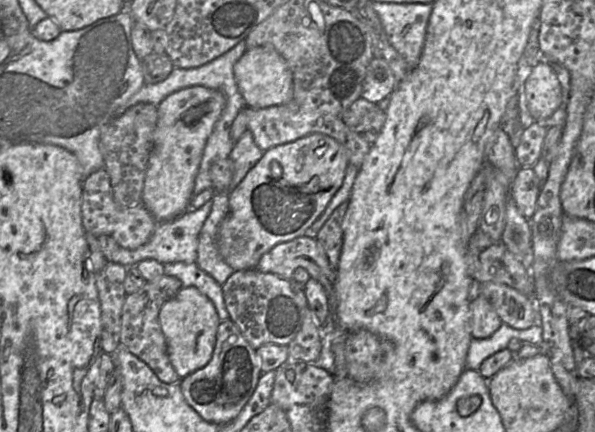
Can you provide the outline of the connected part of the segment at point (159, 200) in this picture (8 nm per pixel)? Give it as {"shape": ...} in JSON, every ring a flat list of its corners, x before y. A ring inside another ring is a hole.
{"shape":[[191,87,167,96,158,106,142,202,157,223,174,220,190,209,195,178,207,139,221,117,226,100,216,90]]}

